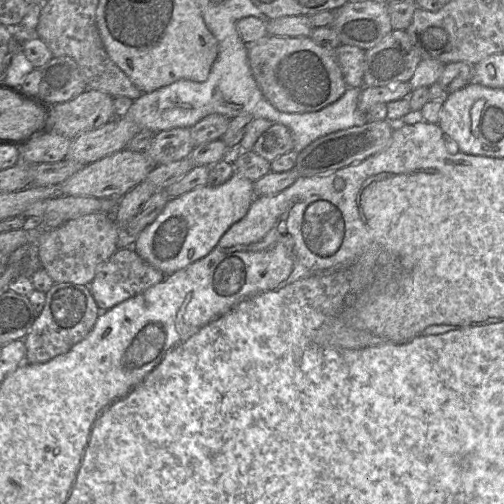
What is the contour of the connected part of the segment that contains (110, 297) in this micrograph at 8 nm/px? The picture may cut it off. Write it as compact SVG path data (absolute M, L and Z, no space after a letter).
M126 247L119 248L97 268L89 287L99 309L107 311L117 304L146 291L165 277L164 273L143 260L133 247Z

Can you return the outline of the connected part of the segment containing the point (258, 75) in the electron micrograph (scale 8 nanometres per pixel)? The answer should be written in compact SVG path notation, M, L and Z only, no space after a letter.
M268 35L249 44L248 60L263 96L284 113L319 111L340 99L348 88L335 49L322 47L310 37Z

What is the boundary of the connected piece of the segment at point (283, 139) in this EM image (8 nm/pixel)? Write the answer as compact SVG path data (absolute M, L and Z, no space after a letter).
M272 124L260 135L252 151L262 156L269 162L293 150L294 137L289 128L282 124Z

